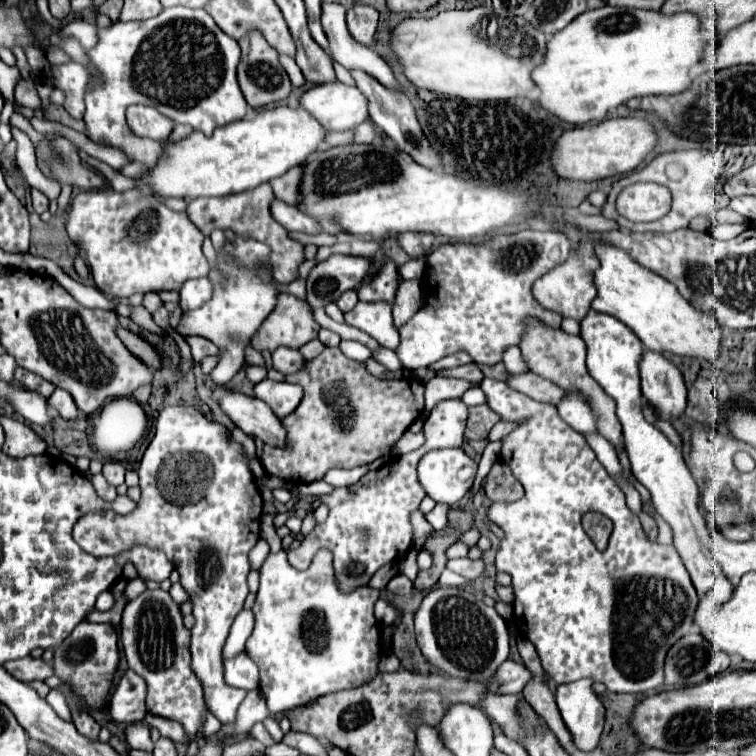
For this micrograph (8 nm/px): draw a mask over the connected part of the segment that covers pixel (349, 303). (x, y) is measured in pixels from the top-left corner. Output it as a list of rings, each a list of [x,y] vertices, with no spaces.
[[[348,290],[348,292],[344,292],[344,294],[336,300],[336,304],[338,304],[338,308],[340,308],[342,312],[350,312],[350,310],[356,306],[356,302],[358,302],[356,290]]]

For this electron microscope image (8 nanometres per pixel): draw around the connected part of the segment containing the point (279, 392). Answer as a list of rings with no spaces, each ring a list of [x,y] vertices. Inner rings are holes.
[[[262,380],[254,386],[256,398],[264,400],[276,416],[286,416],[296,410],[296,406],[302,400],[302,386],[288,384],[288,382],[274,382],[274,380]]]

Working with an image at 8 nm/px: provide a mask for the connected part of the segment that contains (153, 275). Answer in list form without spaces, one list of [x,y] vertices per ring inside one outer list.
[[[88,190],[80,192],[68,210],[66,232],[70,240],[84,250],[96,288],[106,296],[128,298],[132,294],[148,294],[160,290],[178,290],[190,278],[208,274],[208,260],[202,254],[204,234],[192,224],[186,212],[176,212],[154,198],[144,198],[138,190]]]

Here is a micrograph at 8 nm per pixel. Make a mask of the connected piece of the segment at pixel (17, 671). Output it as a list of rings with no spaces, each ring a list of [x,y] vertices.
[[[26,656],[26,660],[14,660],[4,666],[12,676],[18,676],[22,682],[34,682],[34,680],[46,680],[54,676],[52,664],[44,660],[34,660],[32,656]]]

